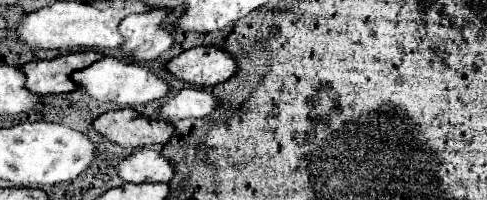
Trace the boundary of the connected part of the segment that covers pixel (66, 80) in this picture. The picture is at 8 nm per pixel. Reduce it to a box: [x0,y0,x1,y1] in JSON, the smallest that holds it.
[18,51,102,95]

